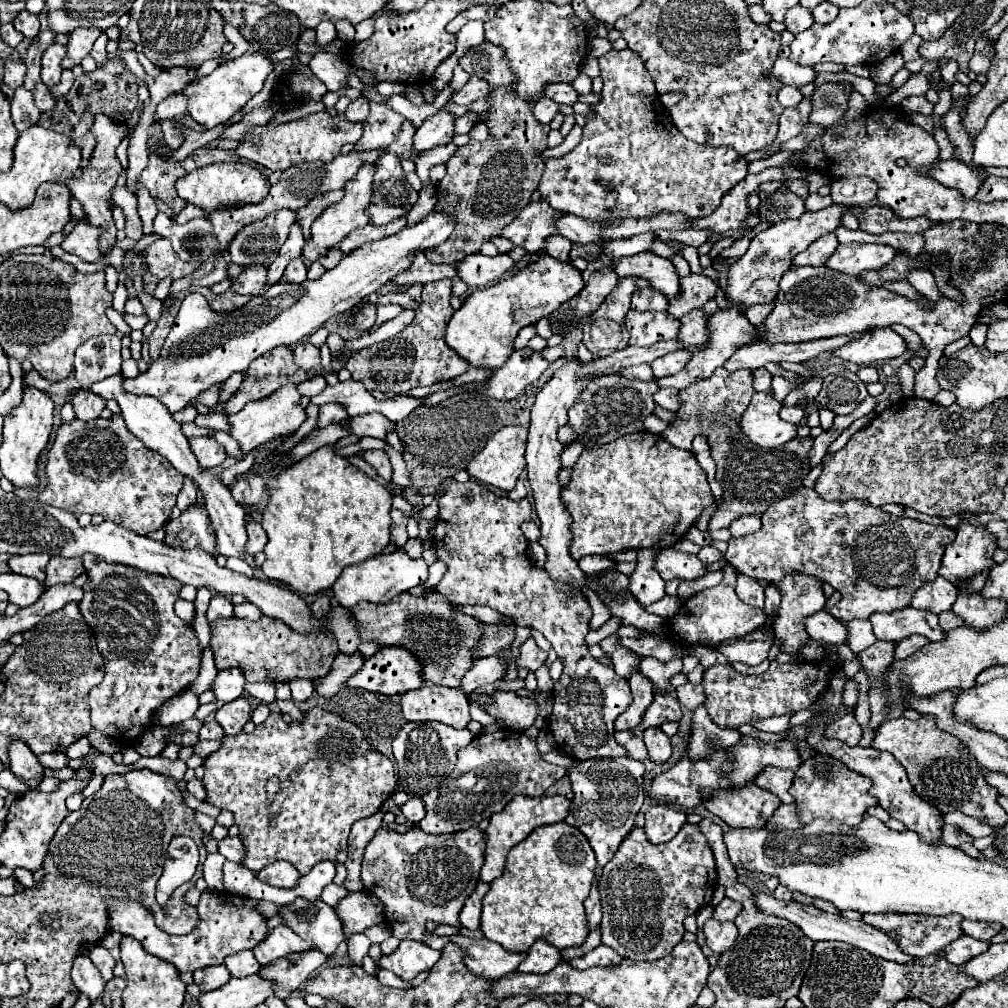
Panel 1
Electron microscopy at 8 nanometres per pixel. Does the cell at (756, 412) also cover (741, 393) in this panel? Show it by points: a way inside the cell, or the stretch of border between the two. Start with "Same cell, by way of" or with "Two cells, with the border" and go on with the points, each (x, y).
Two cells, with the border (755, 392), (750, 405), (742, 414), (740, 420), (743, 435), (748, 437), (757, 447), (765, 449), (779, 448), (790, 440), (797, 438)

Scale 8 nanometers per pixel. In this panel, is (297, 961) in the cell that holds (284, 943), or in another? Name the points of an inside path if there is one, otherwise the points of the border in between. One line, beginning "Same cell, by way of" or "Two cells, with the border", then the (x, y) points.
Two cells, with the border (262, 968), (292, 952), (310, 951), (315, 947)

